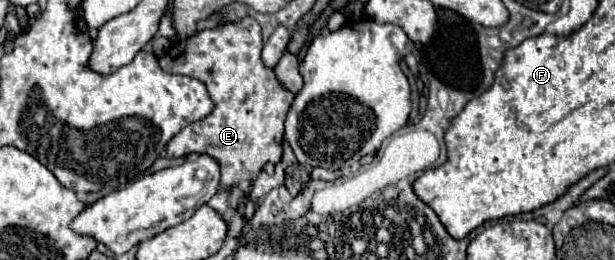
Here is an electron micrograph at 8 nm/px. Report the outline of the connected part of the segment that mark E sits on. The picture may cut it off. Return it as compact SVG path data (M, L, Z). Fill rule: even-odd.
M245 17L239 23L229 23L223 25L221 29L205 29L195 33L185 41L183 51L179 57L169 59L169 55L159 57L159 65L163 71L173 73L173 75L187 75L193 79L199 79L205 83L215 109L209 117L201 121L201 125L187 125L181 129L169 143L167 143L167 157L177 159L177 157L187 157L189 153L205 153L221 165L221 187L237 185L239 181L253 181L261 167L265 163L277 163L281 159L281 139L283 139L283 121L287 117L287 111L293 101L293 93L285 91L277 79L275 73L265 67L261 61L261 29L253 17ZM229 69L239 69L239 73L245 75L233 75Z

